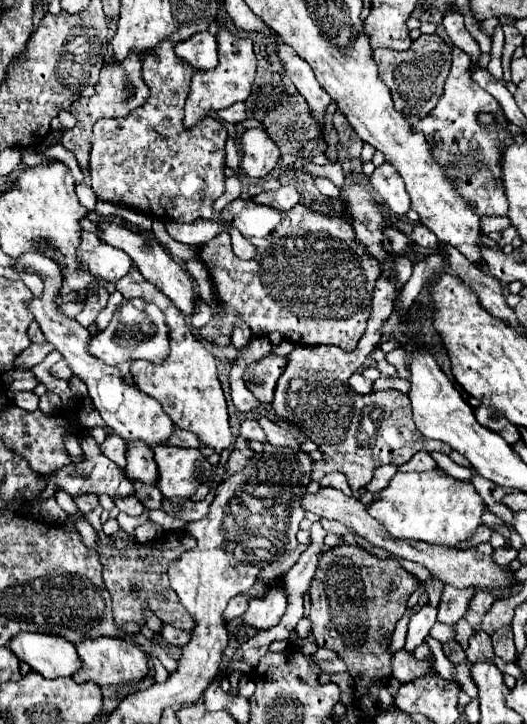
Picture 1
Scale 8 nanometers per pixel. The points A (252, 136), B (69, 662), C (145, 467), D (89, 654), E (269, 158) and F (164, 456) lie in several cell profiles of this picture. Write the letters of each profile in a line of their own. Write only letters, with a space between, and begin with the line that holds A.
A E
B
C
D
F

